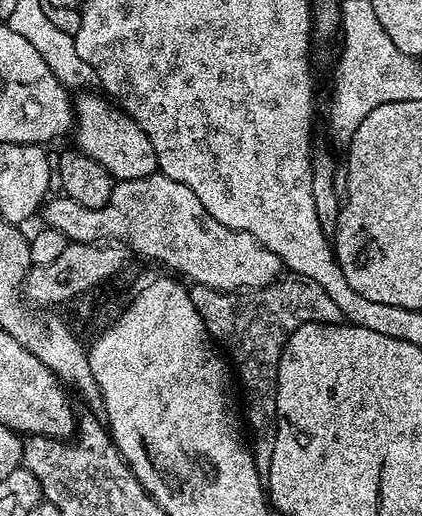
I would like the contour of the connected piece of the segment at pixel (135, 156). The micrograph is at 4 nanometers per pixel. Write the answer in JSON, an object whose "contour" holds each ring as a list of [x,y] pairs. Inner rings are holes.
{"contour":[[[81,92],[72,103],[75,115],[75,135],[77,134],[76,149],[86,154],[91,160],[99,160],[103,168],[112,174],[114,179],[126,182],[127,180],[139,180],[143,176],[151,176],[158,173],[155,160],[155,148],[151,148],[151,140],[135,124],[130,114],[120,108],[115,108],[114,103],[108,97],[100,93]]]}

